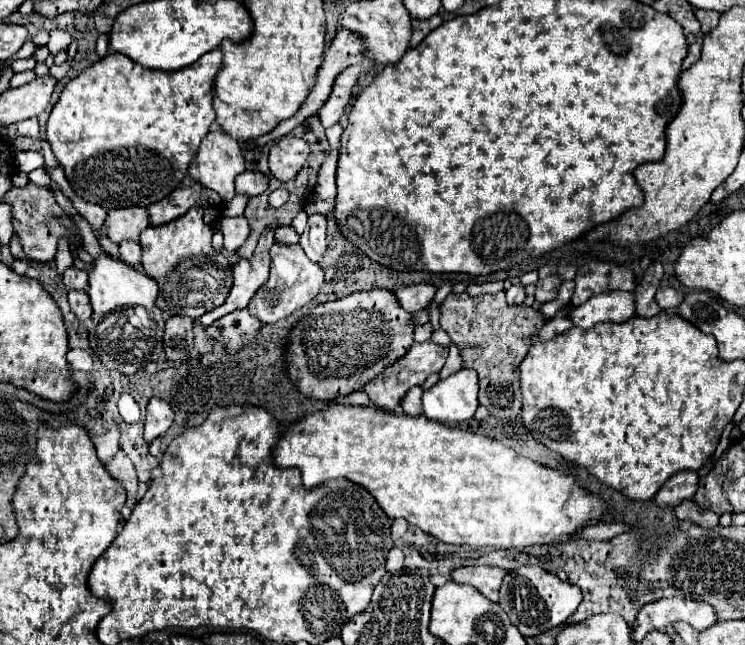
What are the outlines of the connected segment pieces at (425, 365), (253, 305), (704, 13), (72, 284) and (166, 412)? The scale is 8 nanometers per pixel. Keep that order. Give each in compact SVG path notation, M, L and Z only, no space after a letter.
M432 341L414 343L410 347L410 351L402 359L398 359L398 363L392 363L390 367L386 367L386 371L382 371L382 375L378 375L378 379L374 379L374 383L368 383L364 387L364 391L370 397L372 405L380 407L386 413L394 413L398 409L398 401L408 393L408 389L422 385L432 373L440 373L440 369L446 363L446 357L448 357L448 349L438 347Z
M274 243L270 249L270 277L266 285L254 295L248 309L254 317L258 317L262 323L276 323L288 315L292 315L296 309L302 309L308 305L324 285L324 273L318 263L310 261L300 245L278 245Z
M696 9L695 15L702 25L701 30L703 32L709 32L710 30L715 28L719 22L720 17L720 14L716 11L703 9Z
M70 267L64 271L62 281L66 285L66 289L76 289L76 291L86 291L88 289L88 273L80 271L76 267Z
M152 397L146 405L146 419L144 419L144 439L150 443L152 439L160 437L168 431L174 421L172 407L158 397Z

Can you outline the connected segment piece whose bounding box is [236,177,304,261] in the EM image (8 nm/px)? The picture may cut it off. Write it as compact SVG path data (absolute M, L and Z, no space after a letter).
M270 177L270 187L268 187L268 191L262 193L262 195L258 195L258 197L252 197L252 199L250 199L250 203L248 203L248 207L246 207L246 211L244 211L244 217L246 217L248 223L250 223L250 235L248 235L248 239L244 241L244 245L236 251L238 259L248 259L248 261L250 261L252 255L254 255L254 249L256 249L256 243L258 243L260 235L262 235L268 227L278 229L278 227L282 227L282 225L290 225L292 219L304 209L304 203L300 203L300 201L302 201L300 197L294 197L292 201L288 201L288 203L286 203L284 207L280 207L280 209L272 209L270 203L268 203L268 195L270 195L274 189L278 189L278 187L284 187L284 183L278 181L278 179L274 179L274 177Z

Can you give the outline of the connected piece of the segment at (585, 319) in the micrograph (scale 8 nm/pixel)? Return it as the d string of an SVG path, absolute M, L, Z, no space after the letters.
M612 291L606 295L596 295L578 307L568 309L568 319L582 329L590 329L602 321L622 323L634 317L634 295L626 291Z

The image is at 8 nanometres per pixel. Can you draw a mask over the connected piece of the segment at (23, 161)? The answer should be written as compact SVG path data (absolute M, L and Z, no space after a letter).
M20 151L18 157L16 157L16 165L18 165L20 171L30 173L30 171L34 171L38 167L44 167L44 159L36 151Z

